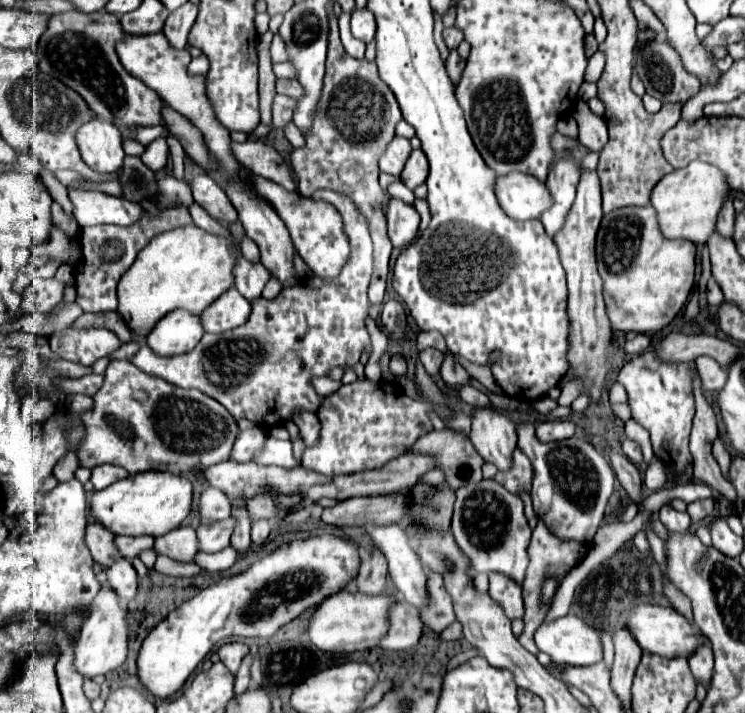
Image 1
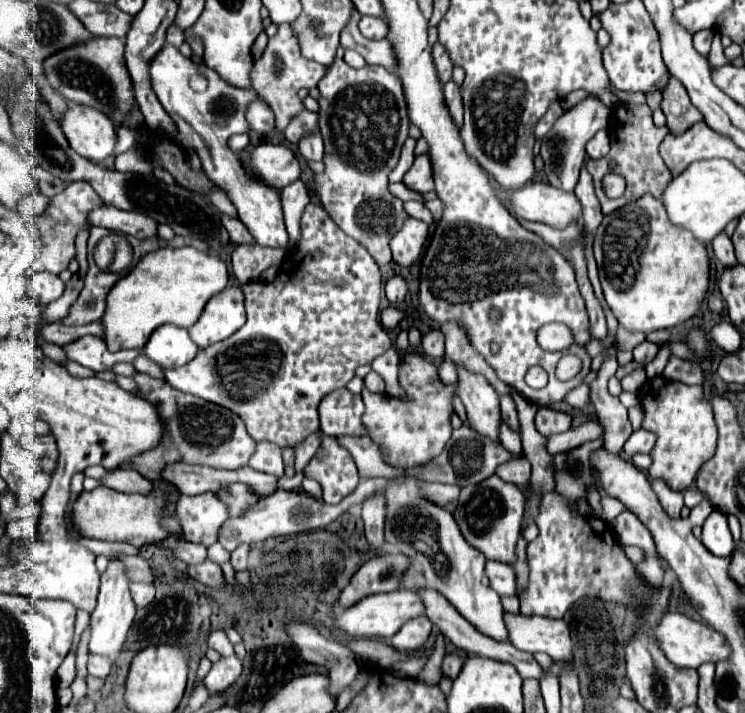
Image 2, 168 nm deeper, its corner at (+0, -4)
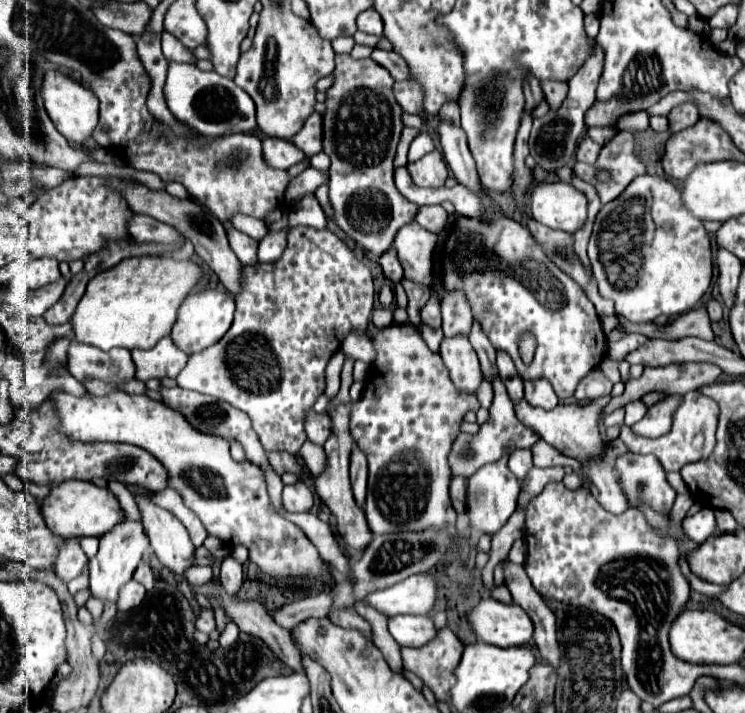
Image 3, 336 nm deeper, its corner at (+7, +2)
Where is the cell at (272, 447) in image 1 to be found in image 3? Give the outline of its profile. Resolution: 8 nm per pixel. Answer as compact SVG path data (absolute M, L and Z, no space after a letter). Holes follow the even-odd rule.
M311 441L303 443L303 447L299 449L297 457L301 457L305 461L307 469L311 471L311 475L319 475L323 471L323 467L325 467L323 465L325 463L325 451L323 451L323 447L319 447L319 445L311 443Z

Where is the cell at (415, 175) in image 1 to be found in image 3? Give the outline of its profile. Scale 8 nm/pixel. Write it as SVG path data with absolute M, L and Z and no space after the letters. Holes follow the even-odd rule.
M431 151L415 163L407 165L409 175L419 187L441 187L447 179L447 163L439 151Z

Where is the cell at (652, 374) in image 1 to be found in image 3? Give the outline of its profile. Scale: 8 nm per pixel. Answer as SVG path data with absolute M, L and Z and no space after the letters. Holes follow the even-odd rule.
M689 391L689 393L683 395L683 403L675 409L673 427L667 435L661 435L657 439L647 439L647 437L634 435L631 429L623 424L619 438L625 441L625 445L633 453L641 453L641 455L651 453L651 455L655 455L661 461L663 469L667 473L671 473L671 471L679 471L685 463L699 461L699 459L705 459L705 457L711 455L711 451L715 447L717 417L719 417L719 407L717 407L715 401L701 395L699 391Z

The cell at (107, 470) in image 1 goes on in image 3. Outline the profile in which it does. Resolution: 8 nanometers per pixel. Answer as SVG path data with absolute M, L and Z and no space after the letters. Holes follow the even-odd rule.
M135 493L133 497L141 511L141 523L151 549L165 567L183 575L183 571L193 565L193 545L187 529L177 521L177 517L173 517L173 513L149 501L149 495Z

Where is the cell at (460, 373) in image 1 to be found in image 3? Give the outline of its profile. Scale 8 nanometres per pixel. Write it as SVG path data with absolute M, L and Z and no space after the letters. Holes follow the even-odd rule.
M451 291L441 299L441 313L443 313L443 333L445 337L451 335L469 335L471 331L471 309L459 291Z

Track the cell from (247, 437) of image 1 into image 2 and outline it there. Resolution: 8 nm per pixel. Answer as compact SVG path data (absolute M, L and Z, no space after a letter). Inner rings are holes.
M258 443L258 449L254 457L250 459L250 467L258 469L262 473L270 473L276 477L284 475L284 461L282 461L282 449L274 443Z

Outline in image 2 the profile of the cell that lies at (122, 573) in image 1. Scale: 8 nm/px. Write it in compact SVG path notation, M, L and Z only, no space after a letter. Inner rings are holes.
M130 583L130 591L132 591L132 599L136 603L136 607L146 607L152 599L154 599L154 585L142 585L142 583Z

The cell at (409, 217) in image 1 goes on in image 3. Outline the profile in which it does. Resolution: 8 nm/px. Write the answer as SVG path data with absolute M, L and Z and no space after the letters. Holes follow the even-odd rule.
M415 221L401 227L395 235L393 249L397 251L399 263L405 269L405 279L415 283L431 285L431 255L437 243L437 235L419 227Z

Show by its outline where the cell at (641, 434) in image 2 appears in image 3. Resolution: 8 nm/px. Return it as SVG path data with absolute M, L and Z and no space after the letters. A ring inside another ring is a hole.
M667 395L663 401L649 407L647 415L631 427L635 435L641 437L659 437L671 429L671 415L681 403L681 395Z

